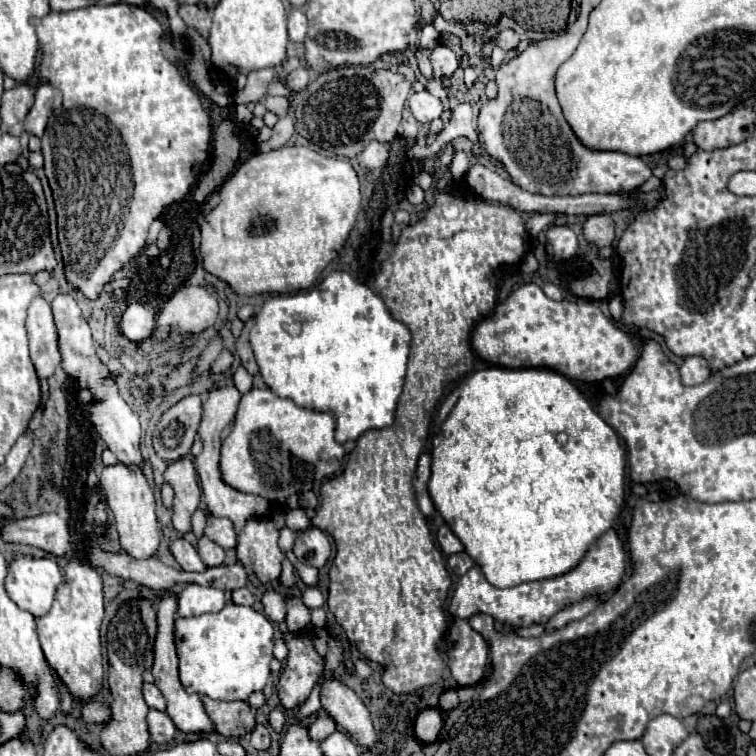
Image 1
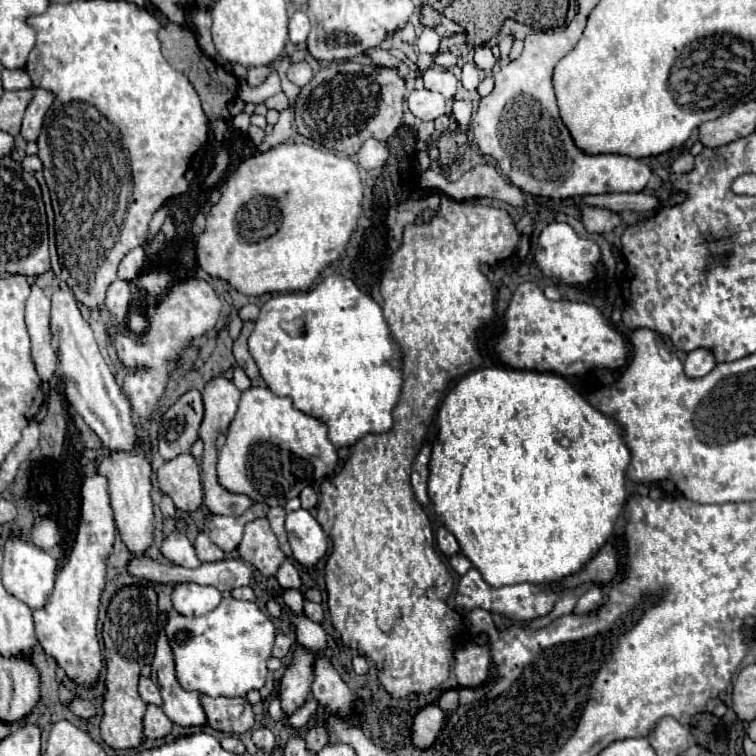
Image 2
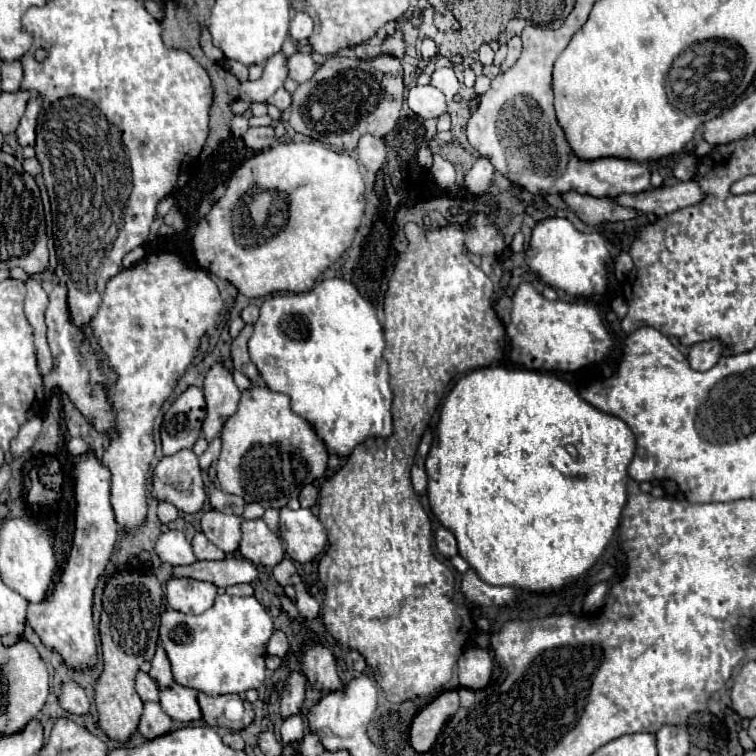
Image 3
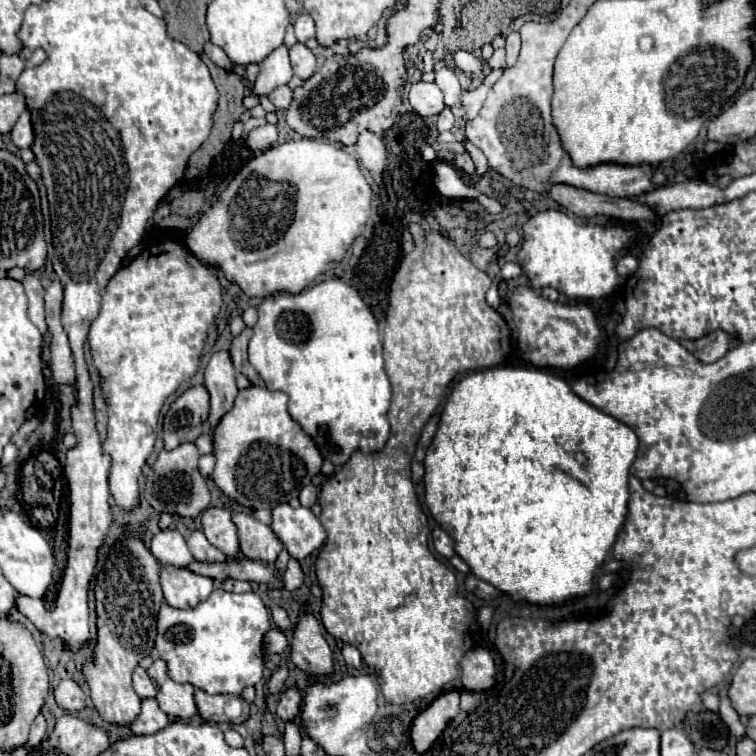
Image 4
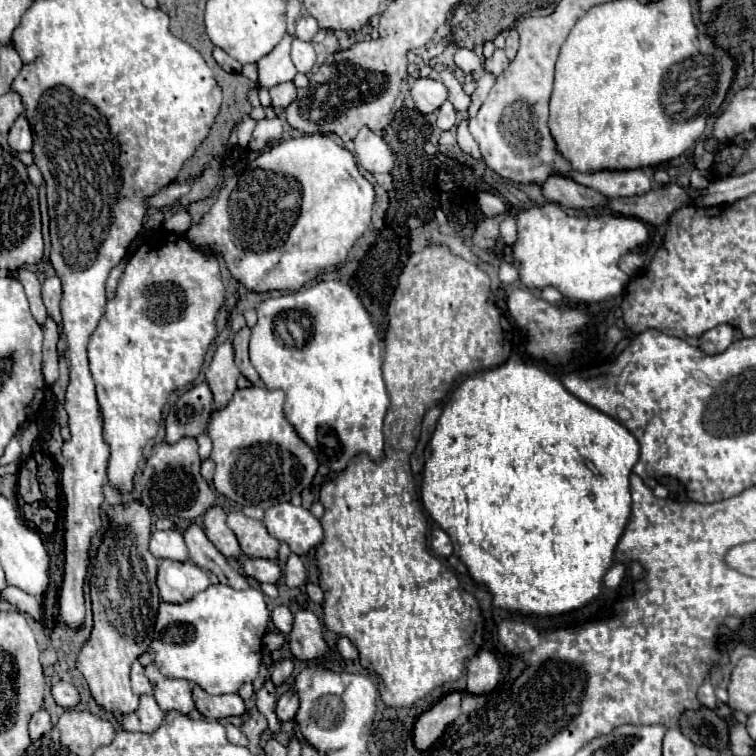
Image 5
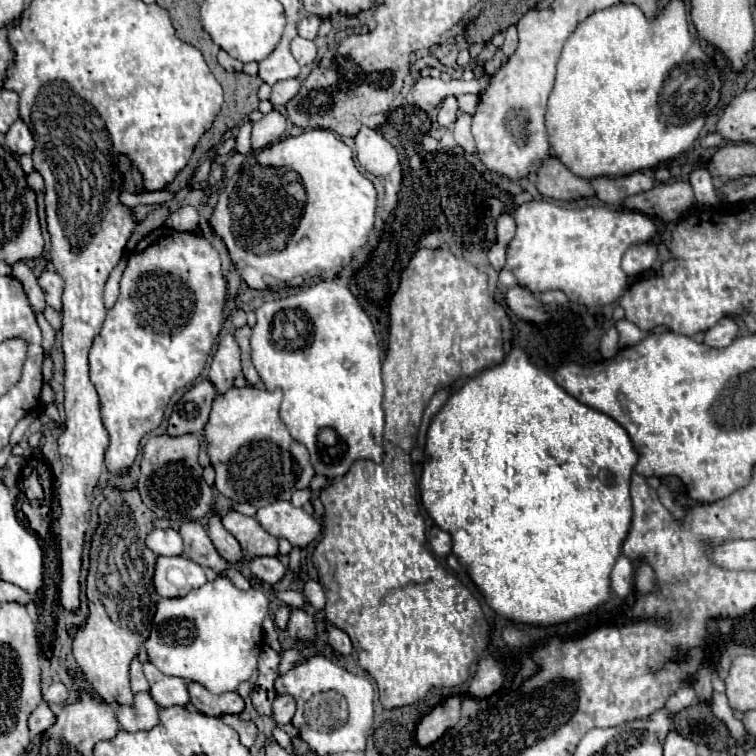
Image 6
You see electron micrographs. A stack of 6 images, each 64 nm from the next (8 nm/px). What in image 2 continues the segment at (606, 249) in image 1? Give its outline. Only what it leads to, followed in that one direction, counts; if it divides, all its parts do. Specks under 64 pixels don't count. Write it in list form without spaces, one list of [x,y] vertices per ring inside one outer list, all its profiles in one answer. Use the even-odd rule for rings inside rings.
[[[580,204],[580,214],[582,214],[582,224],[586,226],[588,232],[610,232],[612,228],[616,228],[622,222],[622,216],[618,212],[606,210],[606,208],[598,208],[598,206],[586,206]]]

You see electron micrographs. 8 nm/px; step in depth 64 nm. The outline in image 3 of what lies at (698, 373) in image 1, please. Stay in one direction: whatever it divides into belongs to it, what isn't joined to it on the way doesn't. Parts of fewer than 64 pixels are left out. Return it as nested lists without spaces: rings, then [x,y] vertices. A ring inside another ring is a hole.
[[[706,340],[706,342],[698,342],[690,348],[690,354],[688,354],[688,360],[692,364],[692,368],[696,370],[708,370],[712,368],[720,356],[724,352],[724,346],[720,340]]]

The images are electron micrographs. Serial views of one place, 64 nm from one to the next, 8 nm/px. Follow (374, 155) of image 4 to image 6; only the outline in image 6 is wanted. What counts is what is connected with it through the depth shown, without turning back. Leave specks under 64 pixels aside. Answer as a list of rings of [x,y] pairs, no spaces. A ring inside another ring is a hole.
[[[362,126],[354,140],[358,162],[366,172],[374,176],[388,176],[392,168],[398,164],[396,148],[376,130]]]

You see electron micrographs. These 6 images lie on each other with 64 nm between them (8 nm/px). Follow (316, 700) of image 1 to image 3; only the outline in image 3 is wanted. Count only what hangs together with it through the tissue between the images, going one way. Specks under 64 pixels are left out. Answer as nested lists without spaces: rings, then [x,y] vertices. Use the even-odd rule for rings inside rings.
[[[296,714],[294,718],[286,718],[284,724],[282,724],[282,728],[280,728],[280,734],[282,734],[284,746],[300,744],[300,742],[302,742],[302,736],[304,736],[304,722],[302,722],[302,716]]]

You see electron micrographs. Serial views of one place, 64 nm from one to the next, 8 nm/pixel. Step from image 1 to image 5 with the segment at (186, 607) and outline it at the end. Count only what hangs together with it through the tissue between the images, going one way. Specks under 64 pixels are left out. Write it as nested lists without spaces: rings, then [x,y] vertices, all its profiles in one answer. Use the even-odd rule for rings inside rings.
[[[160,560],[156,582],[160,598],[172,604],[182,604],[184,600],[190,600],[196,592],[202,592],[210,584],[208,572],[192,564],[190,560]]]

